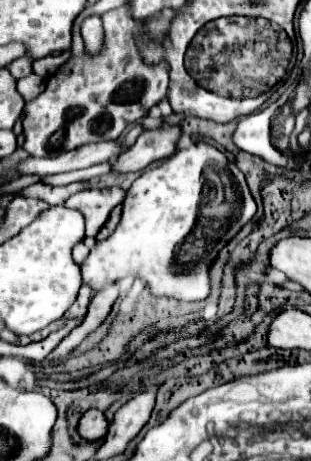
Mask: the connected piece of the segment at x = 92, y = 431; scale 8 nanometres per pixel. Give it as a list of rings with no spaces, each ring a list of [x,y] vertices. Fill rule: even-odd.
[[[90,409],[86,411],[82,417],[80,417],[80,433],[86,441],[98,441],[106,435],[106,429],[108,429],[108,421],[104,417],[102,411],[96,411],[96,409]]]

